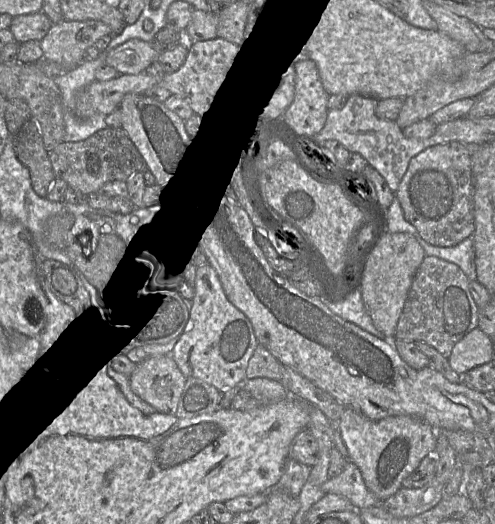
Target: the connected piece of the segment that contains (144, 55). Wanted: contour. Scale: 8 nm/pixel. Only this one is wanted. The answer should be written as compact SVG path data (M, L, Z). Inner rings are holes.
M130 39L106 52L106 62L119 74L138 74L145 71L153 59L158 59L159 50L154 42Z

